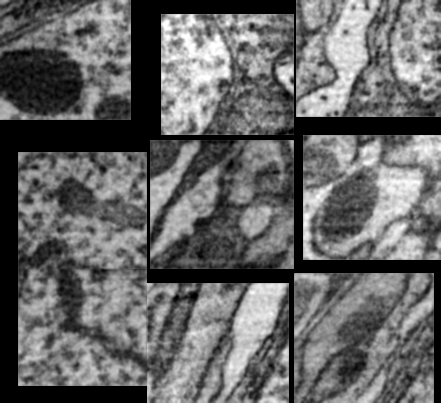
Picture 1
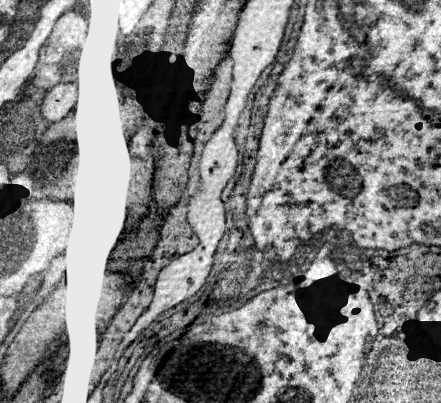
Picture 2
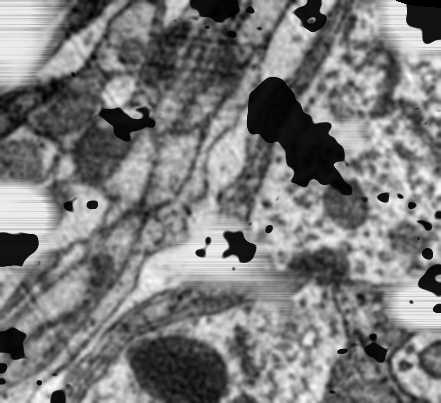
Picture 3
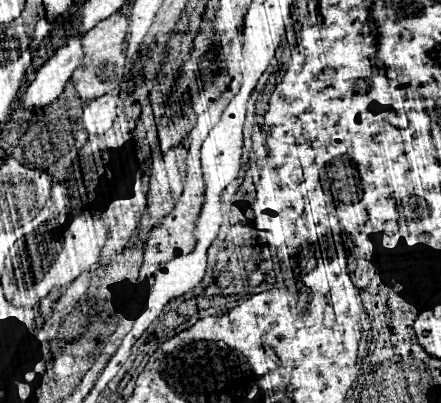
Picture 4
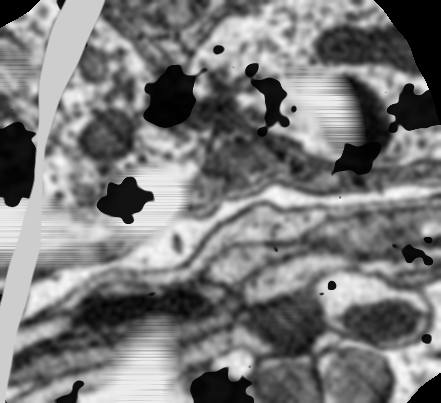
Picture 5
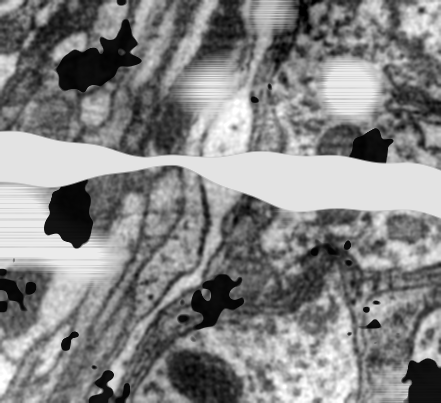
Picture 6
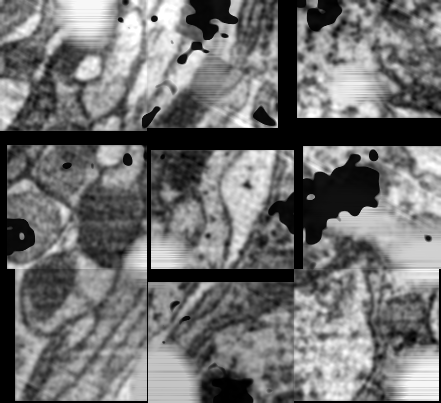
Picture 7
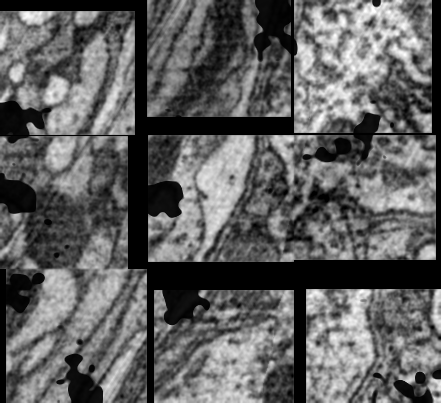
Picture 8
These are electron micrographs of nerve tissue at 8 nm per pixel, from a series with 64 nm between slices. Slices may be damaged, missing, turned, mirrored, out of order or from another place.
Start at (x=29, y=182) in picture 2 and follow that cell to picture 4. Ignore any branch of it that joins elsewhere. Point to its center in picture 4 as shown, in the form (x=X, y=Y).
(x=60, y=199)

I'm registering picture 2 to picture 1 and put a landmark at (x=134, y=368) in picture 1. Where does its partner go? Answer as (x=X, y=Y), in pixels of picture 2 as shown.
(x=406, y=114)

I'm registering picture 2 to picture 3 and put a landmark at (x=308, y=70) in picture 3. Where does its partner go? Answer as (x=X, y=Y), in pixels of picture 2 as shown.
(x=285, y=52)

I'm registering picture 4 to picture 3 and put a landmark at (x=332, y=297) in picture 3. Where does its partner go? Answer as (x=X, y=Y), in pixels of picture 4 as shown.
(x=347, y=277)

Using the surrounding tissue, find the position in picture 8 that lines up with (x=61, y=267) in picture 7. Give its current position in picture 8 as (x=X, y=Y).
(x=14, y=267)

